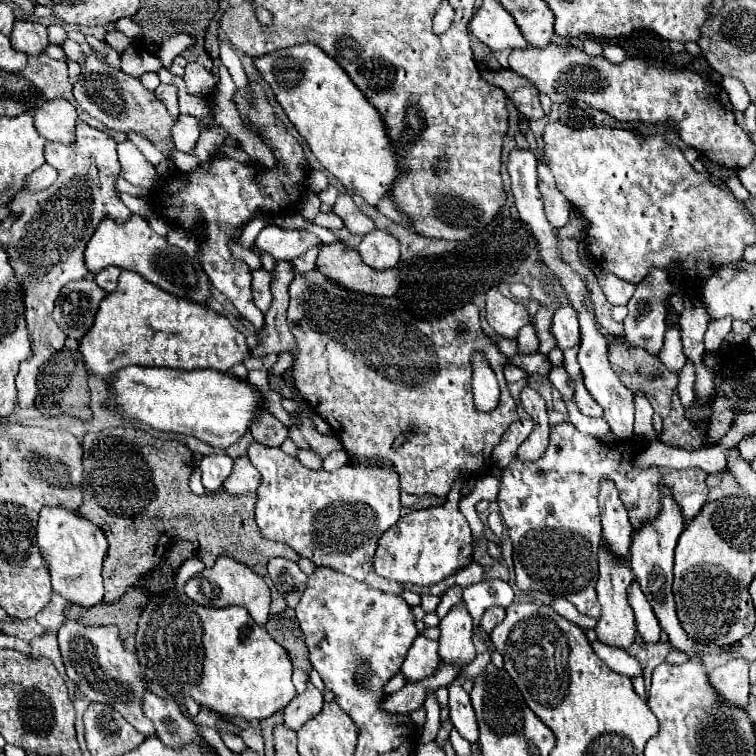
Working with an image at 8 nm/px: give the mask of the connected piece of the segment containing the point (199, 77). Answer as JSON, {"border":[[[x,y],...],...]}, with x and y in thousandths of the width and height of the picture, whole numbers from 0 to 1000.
{"border":[[[247,85],[242,106],[245,106],[245,116],[253,127],[276,130],[279,119],[284,116],[284,106],[266,85]]]}

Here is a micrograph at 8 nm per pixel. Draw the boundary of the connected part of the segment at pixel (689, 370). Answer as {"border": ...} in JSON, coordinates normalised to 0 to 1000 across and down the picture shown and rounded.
{"border":[[[906,481],[901,495],[898,495],[898,524],[903,532],[903,540],[911,542],[919,534],[919,521],[917,521],[917,505],[919,505],[919,489],[917,481]]]}

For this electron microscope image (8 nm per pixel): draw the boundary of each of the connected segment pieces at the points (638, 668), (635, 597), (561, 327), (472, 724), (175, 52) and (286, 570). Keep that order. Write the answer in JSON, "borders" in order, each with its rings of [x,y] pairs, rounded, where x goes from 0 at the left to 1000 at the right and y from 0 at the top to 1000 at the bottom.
{"borders":[[[[784,849],[784,860],[790,862],[790,868],[795,873],[800,873],[800,878],[808,886],[813,886],[819,892],[827,892],[832,897],[851,894],[851,881],[835,865],[829,865],[827,860],[811,857],[811,854],[803,854],[803,852],[795,852],[795,849]]],[[[840,770],[832,780],[832,799],[840,810],[840,820],[843,820],[843,836],[851,844],[853,852],[869,852],[872,849],[872,836],[874,828],[869,823],[869,815],[864,812],[861,799],[856,796],[853,786],[845,780],[845,772]]],[[[755,402],[739,405],[739,410],[731,418],[729,437],[731,437],[742,463],[750,463],[766,452],[766,423],[763,423],[763,413],[758,410]]],[[[602,897],[602,902],[594,907],[594,952],[615,979],[623,984],[631,981],[634,968],[628,942],[623,937],[620,918],[610,910],[610,897]]],[[[229,45],[221,48],[213,61],[210,61],[210,79],[216,82],[218,90],[224,90],[229,85],[229,77],[242,71],[245,66],[253,66],[255,61],[261,61],[261,53],[253,45]]],[[[361,738],[353,751],[364,780],[380,794],[385,804],[390,804],[406,775],[406,759],[398,757],[393,743],[380,738]]]]}

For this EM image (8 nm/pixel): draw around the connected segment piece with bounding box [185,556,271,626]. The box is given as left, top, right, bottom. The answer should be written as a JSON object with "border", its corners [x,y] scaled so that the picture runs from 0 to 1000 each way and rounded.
{"border":[[[292,735],[282,751],[271,751],[269,757],[263,757],[261,762],[255,762],[247,772],[245,772],[245,786],[261,796],[269,799],[274,804],[300,804],[300,802],[321,802],[329,807],[329,812],[335,815],[335,820],[343,828],[351,828],[353,817],[356,817],[356,799],[358,799],[358,780],[351,772],[351,767],[335,757],[332,751],[327,751],[324,746]]]}

